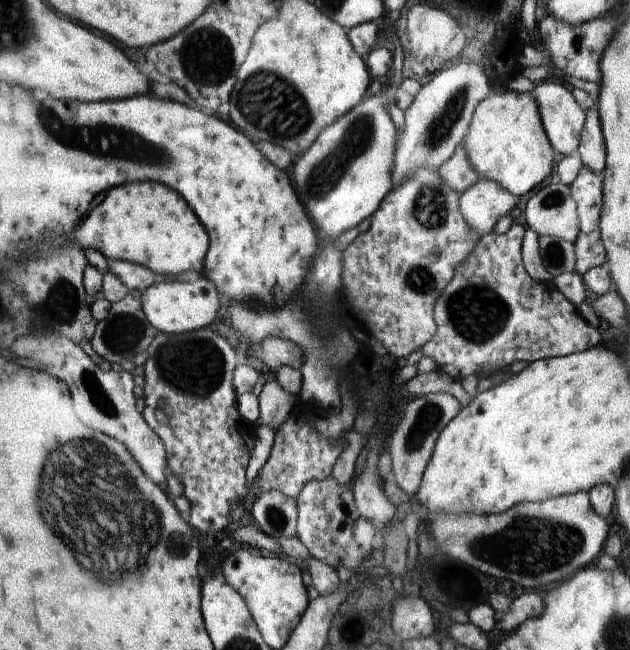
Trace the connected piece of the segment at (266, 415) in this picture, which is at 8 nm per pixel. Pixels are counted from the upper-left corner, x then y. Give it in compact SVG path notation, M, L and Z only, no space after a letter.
M277 380L272 382L266 382L263 385L262 392L259 397L259 415L257 418L256 426L269 427L273 431L277 431L282 423L292 414L292 407L296 404L296 398L294 395L288 394Z

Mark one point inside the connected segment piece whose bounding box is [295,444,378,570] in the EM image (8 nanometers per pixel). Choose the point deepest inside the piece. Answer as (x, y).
(328, 523)

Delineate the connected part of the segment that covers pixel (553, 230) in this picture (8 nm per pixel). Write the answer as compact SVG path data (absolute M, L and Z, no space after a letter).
M547 183L528 200L525 210L527 224L530 229L539 235L552 235L568 242L575 241L579 233L579 216L571 190L564 183Z

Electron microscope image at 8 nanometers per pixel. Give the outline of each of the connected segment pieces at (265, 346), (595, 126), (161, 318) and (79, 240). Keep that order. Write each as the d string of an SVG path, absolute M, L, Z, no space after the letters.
M276 335L267 336L259 344L256 344L252 351L268 368L273 368L275 372L284 365L301 370L303 363L301 348L287 338Z
M598 110L597 112L588 113L577 148L577 155L581 158L583 165L597 175L603 174L607 153L600 126Z
M200 277L192 283L154 282L142 291L141 305L147 321L158 332L178 334L210 328L210 324L218 318L218 309L221 304L216 287L206 277Z
M152 181L126 183L107 190L105 199L96 208L88 212L76 232L70 233L69 241L78 245L83 251L94 249L108 260L128 261L149 268L154 274L179 274L183 272L201 272L209 238L200 219L192 207L178 196L170 187Z

